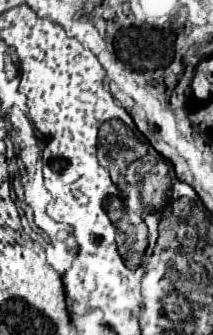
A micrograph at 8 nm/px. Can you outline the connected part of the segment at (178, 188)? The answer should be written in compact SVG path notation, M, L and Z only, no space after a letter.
M171 165L169 168L169 174L172 179L172 199L175 200L182 197L184 191L195 191L191 186L177 179L175 171Z

